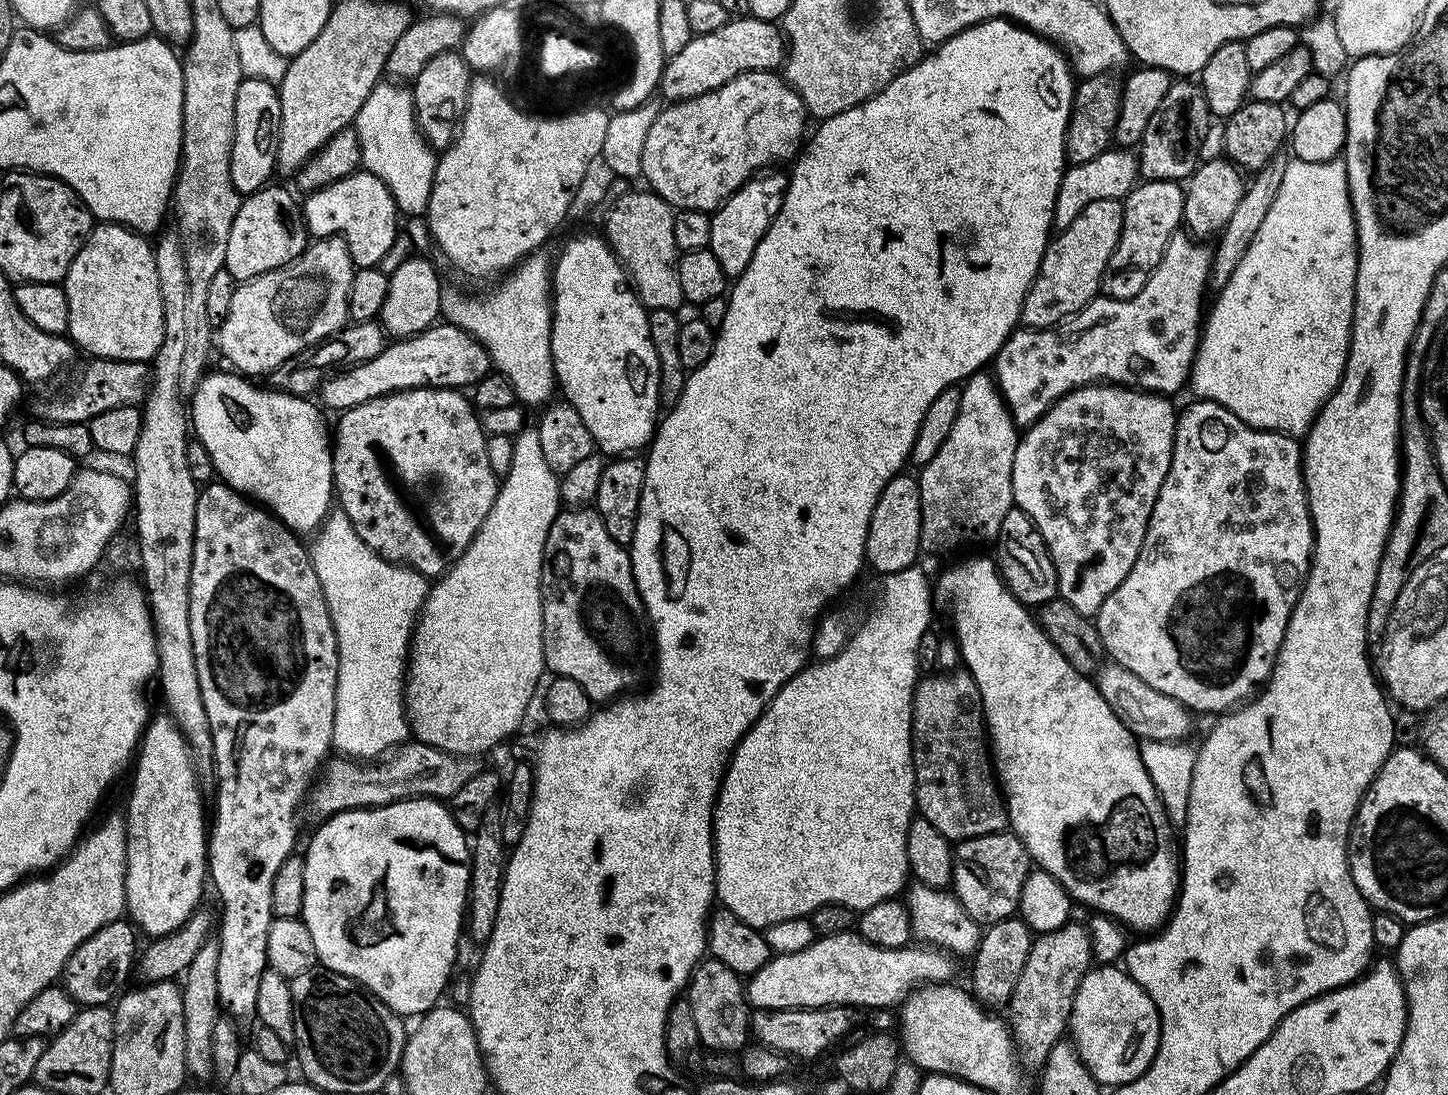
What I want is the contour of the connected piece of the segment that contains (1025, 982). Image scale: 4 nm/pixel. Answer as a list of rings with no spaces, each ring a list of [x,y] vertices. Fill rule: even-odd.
[[[1069,922],[1058,930],[1039,933],[1033,939],[1026,966],[1018,978],[1018,986],[1014,986],[1012,1000],[1006,1009],[1006,1020],[1021,1065],[1039,1069],[1046,1054],[1050,1054],[1050,1046],[1065,1039],[1076,991],[1093,964],[1090,934],[1083,923]]]

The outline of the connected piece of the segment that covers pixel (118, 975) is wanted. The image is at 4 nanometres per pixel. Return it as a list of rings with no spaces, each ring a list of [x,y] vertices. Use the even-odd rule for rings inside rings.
[[[121,918],[102,926],[70,958],[64,967],[62,987],[71,994],[72,999],[80,1006],[111,1005],[121,995],[124,983],[128,975],[133,975],[134,965],[138,960],[138,944],[136,948],[136,936],[138,932],[127,919]]]

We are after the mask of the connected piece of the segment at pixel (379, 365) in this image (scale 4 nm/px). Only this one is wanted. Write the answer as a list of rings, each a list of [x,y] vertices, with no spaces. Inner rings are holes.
[[[437,322],[416,336],[393,339],[378,358],[329,375],[320,385],[318,396],[324,399],[325,409],[333,408],[333,413],[339,414],[367,400],[411,388],[468,390],[489,375],[491,368],[492,360],[487,350],[470,333],[453,324]]]

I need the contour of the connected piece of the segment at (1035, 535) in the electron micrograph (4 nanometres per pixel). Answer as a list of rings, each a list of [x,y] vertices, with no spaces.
[[[1013,506],[1002,521],[994,541],[996,570],[1014,598],[1025,606],[1039,606],[1057,599],[1056,567],[1050,558],[1050,550],[1038,530],[1038,526],[1020,508]]]

